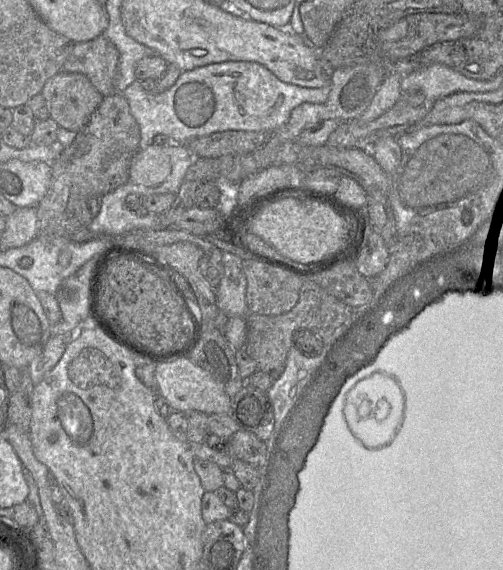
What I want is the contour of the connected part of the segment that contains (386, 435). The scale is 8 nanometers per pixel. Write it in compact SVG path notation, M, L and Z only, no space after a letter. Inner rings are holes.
M375 372L358 381L347 393L344 416L352 434L367 448L388 445L397 434L403 417L405 398L401 387L390 375Z

